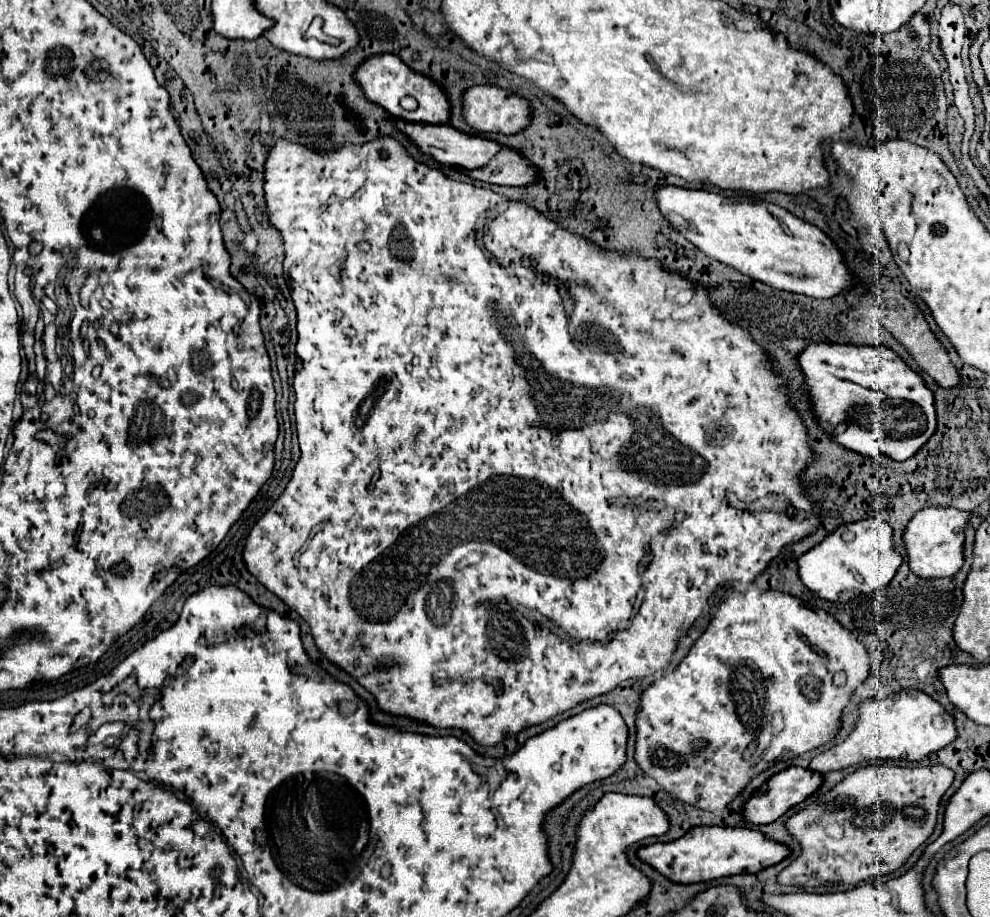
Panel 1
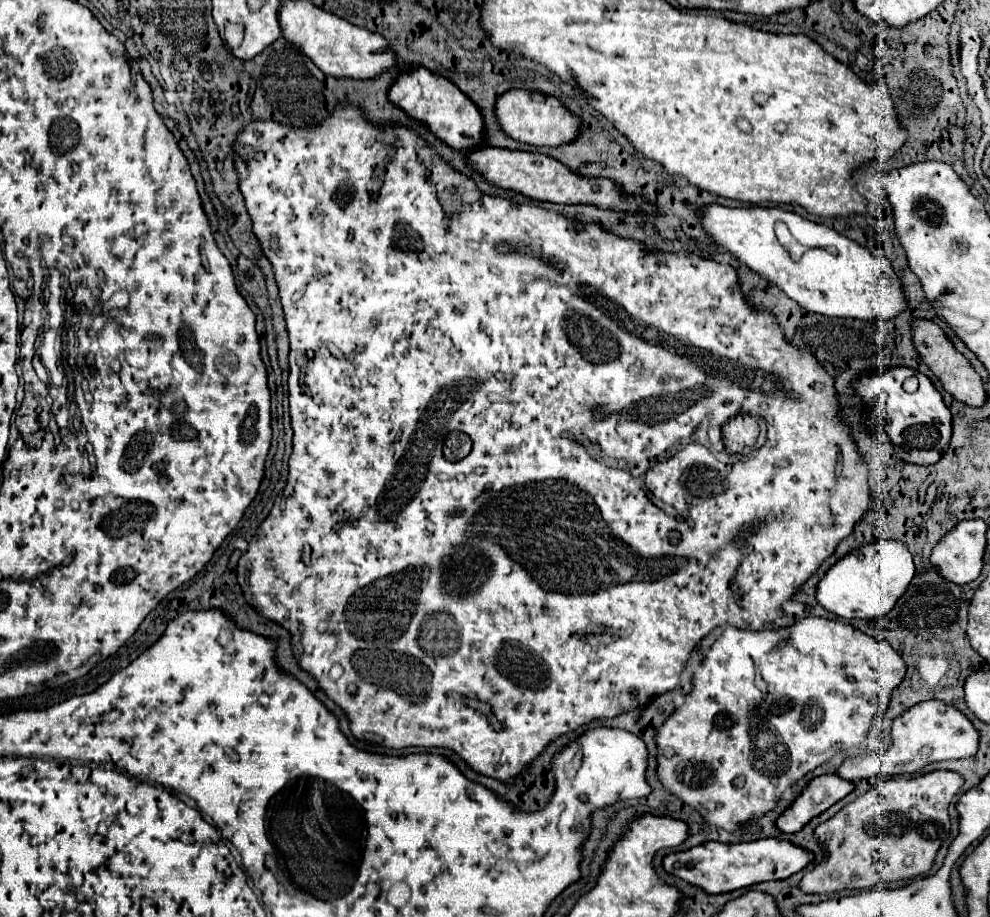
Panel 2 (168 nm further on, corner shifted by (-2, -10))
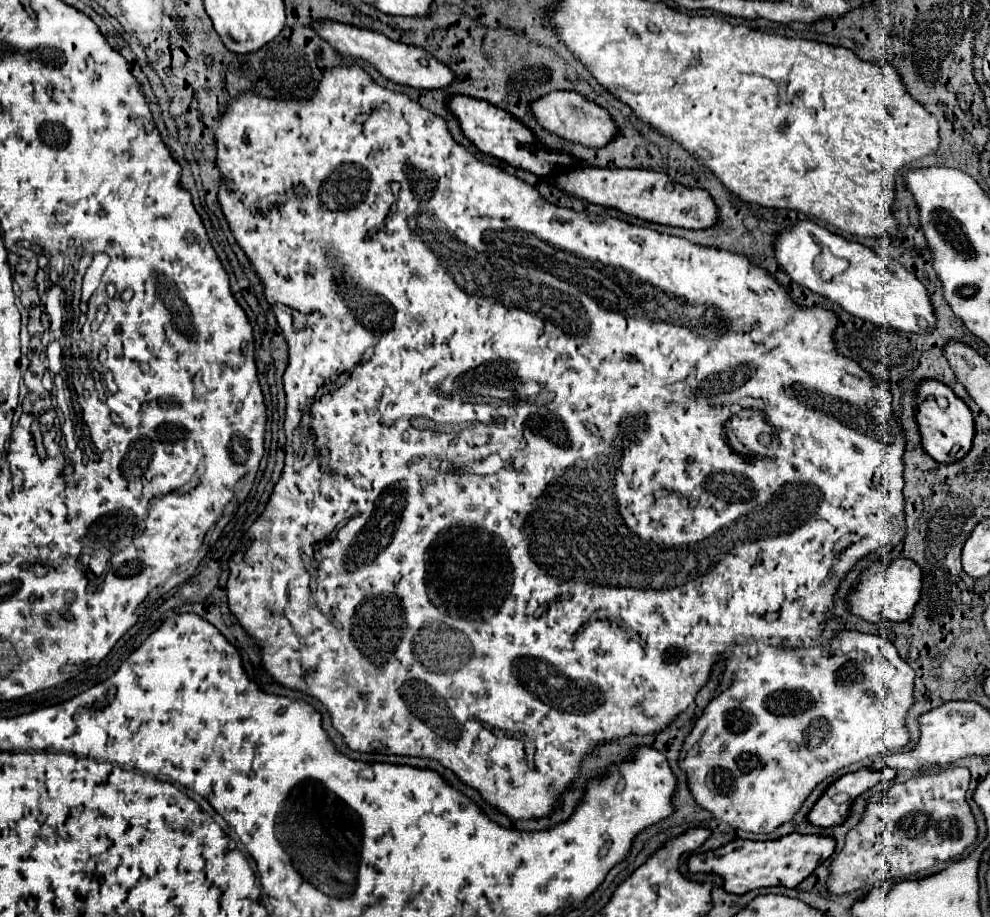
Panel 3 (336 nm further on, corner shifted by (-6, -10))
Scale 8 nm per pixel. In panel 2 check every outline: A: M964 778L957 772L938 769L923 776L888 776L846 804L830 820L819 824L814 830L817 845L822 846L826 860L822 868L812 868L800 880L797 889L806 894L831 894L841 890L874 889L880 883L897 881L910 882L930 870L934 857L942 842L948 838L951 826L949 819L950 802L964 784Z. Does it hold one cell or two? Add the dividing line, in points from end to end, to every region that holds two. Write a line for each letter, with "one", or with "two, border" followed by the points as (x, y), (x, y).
A: one

